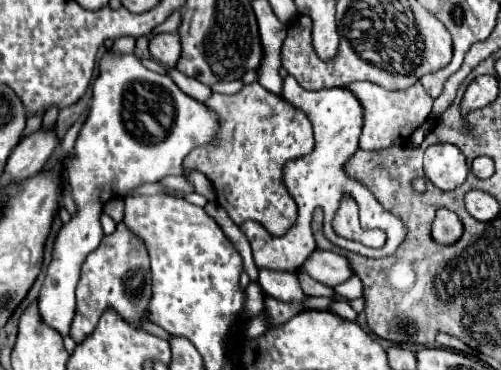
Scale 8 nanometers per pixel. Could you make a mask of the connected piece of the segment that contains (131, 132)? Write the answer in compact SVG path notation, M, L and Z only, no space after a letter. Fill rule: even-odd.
M107 50L100 61L100 75L94 81L94 93L88 107L88 115L82 123L78 139L74 143L72 159L66 167L68 181L72 187L72 197L76 203L76 213L68 223L64 223L54 239L52 259L48 265L48 273L38 297L38 309L42 319L68 335L70 323L74 317L74 289L80 279L80 269L84 259L100 245L104 231L100 227L100 213L108 199L126 197L126 193L142 183L156 183L168 175L182 175L182 159L202 145L218 145L220 133L220 117L216 111L186 95L168 75L154 73L146 69L134 54L110 53Z

